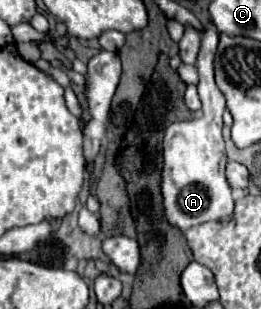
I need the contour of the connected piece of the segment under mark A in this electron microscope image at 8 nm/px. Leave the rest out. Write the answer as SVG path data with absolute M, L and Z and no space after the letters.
M206 26L202 34L202 48L198 54L198 94L202 100L204 116L200 120L184 120L174 122L166 128L163 138L162 204L164 218L170 226L186 232L192 226L210 222L210 220L226 220L234 212L234 200L230 186L224 176L226 152L222 138L222 112L226 108L222 92L214 82L214 54L218 46L218 32L214 26Z

